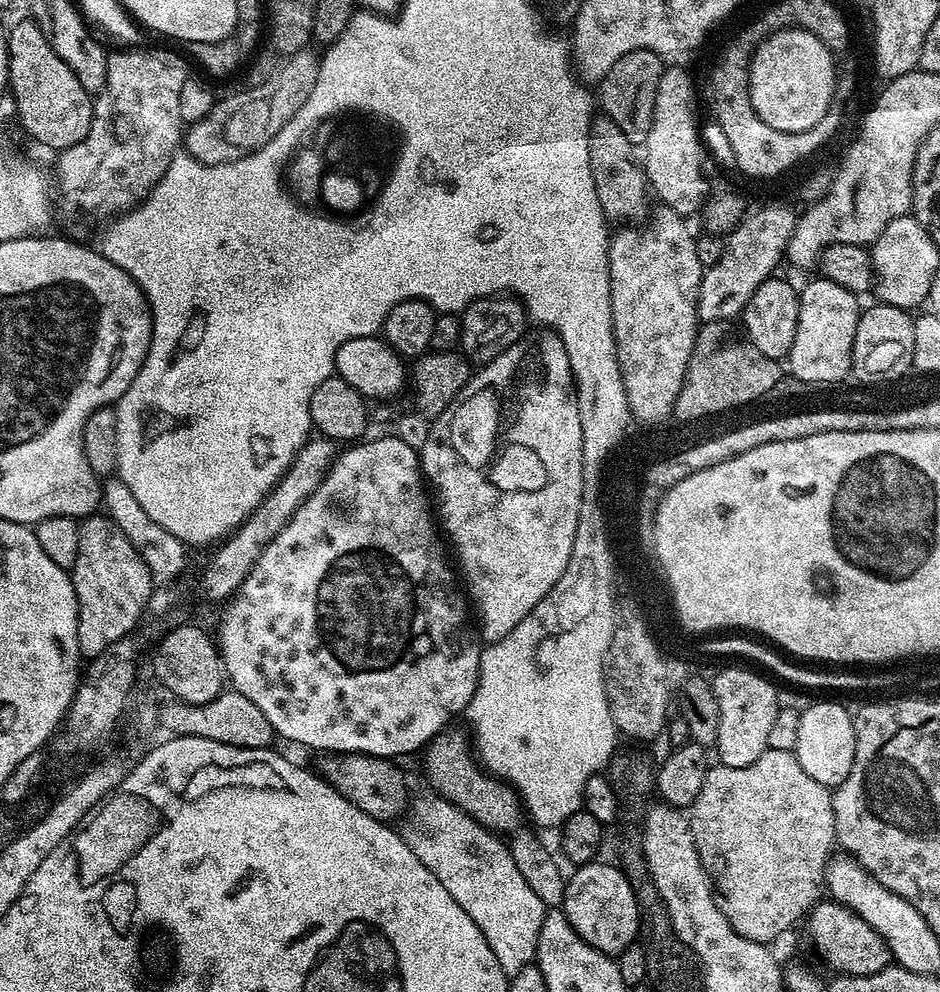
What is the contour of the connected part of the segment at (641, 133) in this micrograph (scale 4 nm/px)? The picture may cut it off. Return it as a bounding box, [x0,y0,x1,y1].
[598,50,665,146]

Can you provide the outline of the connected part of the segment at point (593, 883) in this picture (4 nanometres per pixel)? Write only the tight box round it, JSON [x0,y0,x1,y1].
[562,863,640,958]

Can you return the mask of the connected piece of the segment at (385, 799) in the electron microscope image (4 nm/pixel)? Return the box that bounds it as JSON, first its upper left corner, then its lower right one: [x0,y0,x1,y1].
[323,752,410,822]

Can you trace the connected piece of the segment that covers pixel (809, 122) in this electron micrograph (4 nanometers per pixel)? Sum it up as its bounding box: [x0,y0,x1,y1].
[748,28,834,132]

